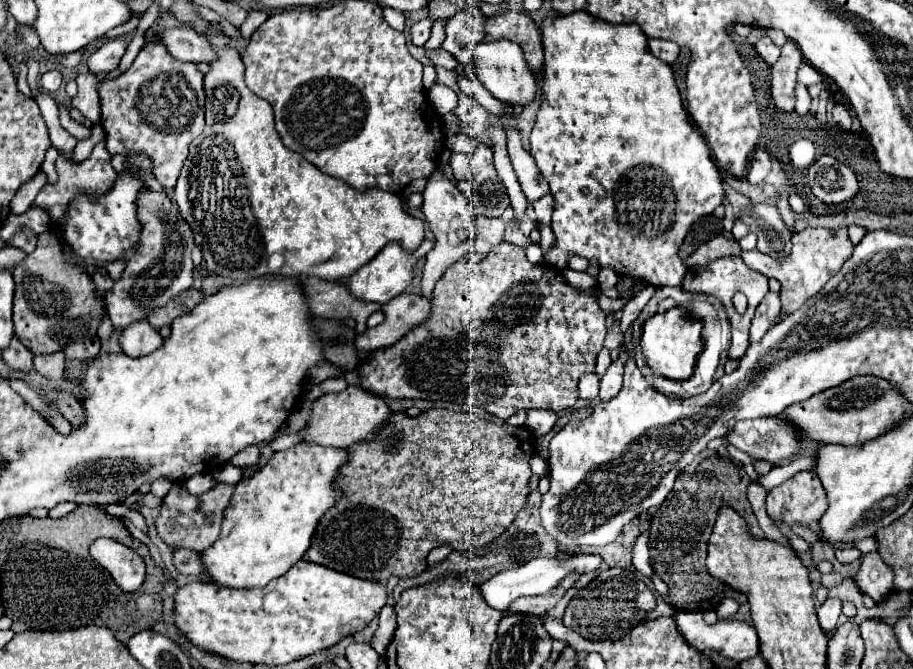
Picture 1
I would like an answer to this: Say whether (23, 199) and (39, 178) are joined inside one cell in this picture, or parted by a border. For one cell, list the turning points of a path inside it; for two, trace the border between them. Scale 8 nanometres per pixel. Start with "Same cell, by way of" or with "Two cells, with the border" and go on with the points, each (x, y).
Same cell, by way of (31, 189)

